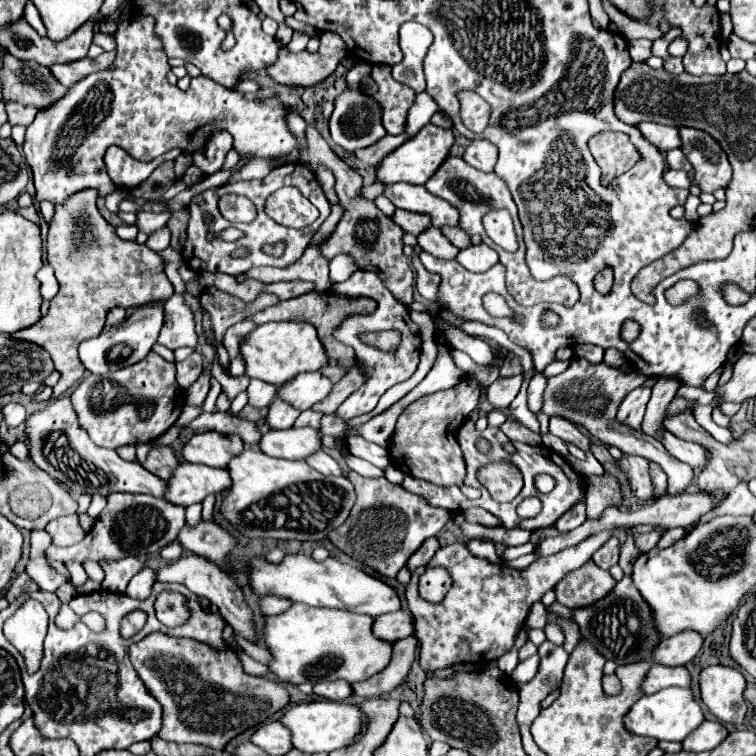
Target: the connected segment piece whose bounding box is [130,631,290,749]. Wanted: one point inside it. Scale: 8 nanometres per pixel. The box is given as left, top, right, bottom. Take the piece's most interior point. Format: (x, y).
(206, 698)

